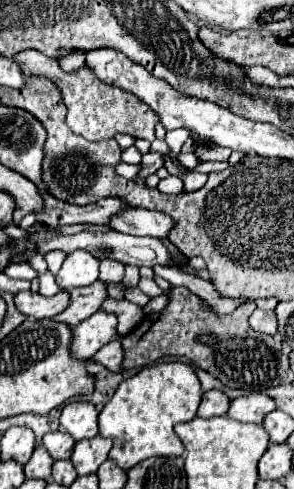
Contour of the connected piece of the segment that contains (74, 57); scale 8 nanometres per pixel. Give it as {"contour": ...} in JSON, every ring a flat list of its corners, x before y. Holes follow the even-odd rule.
{"contour":[[73,51,72,53,68,53,64,55,64,57,61,57,58,61,60,63,63,63,63,64,60,64,62,67,65,67,68,65,69,67,73,67,75,65,78,65,78,69,69,69,70,71,72,70,72,72,75,72,84,66,85,57,86,57,86,53,82,51],[65,63,69,63,69,64,65,64]]}

